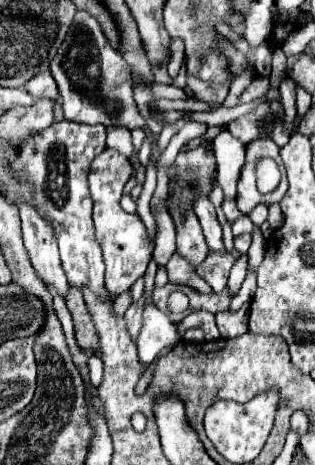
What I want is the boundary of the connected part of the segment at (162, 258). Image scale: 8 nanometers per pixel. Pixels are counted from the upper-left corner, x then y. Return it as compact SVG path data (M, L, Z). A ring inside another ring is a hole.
M157 171L157 185L150 201L150 211L157 225L153 258L158 265L163 266L167 264L171 255L176 251L175 226L164 206L164 199L168 193L168 183L167 175L163 171Z

